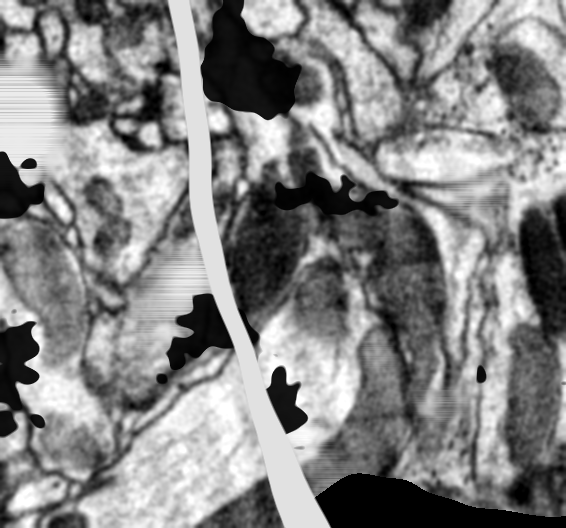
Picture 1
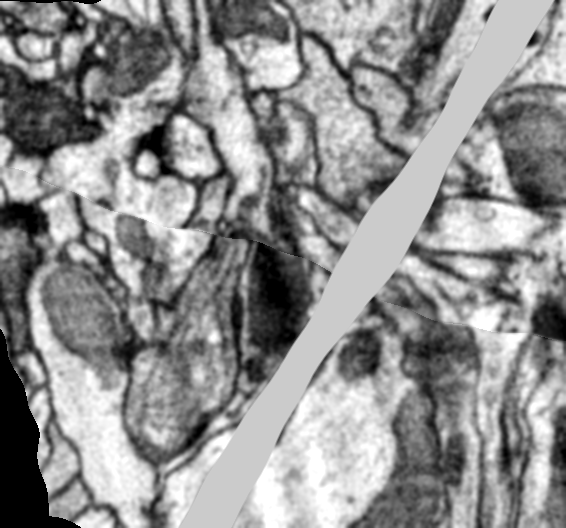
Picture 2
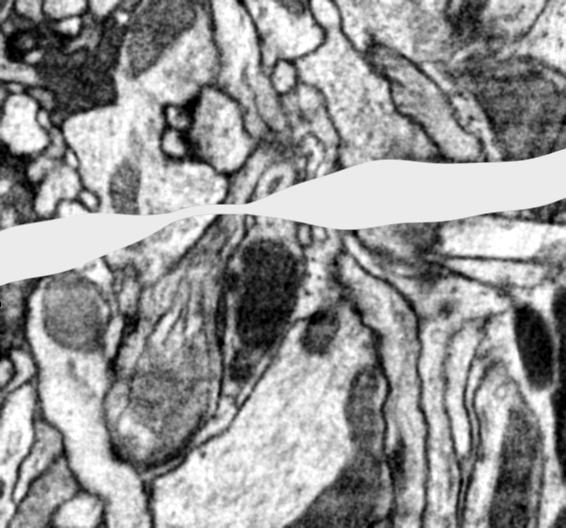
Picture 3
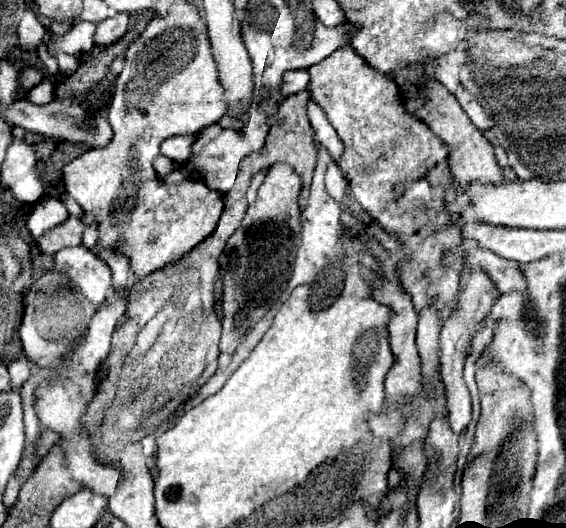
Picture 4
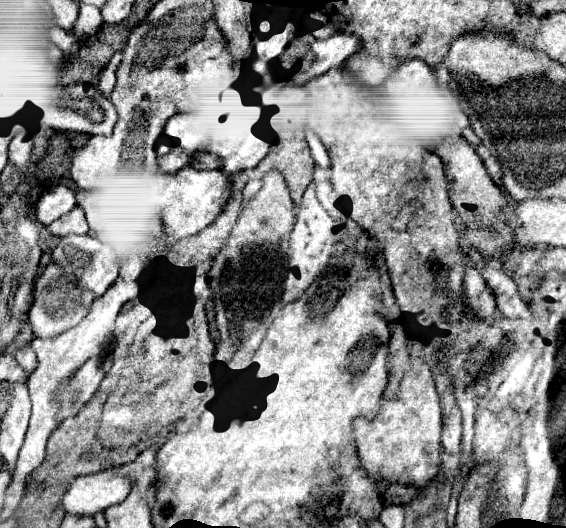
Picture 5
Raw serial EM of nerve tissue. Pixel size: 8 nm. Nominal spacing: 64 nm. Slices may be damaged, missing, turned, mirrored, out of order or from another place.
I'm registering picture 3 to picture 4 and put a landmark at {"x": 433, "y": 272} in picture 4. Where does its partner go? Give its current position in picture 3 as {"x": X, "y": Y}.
{"x": 431, "y": 302}

